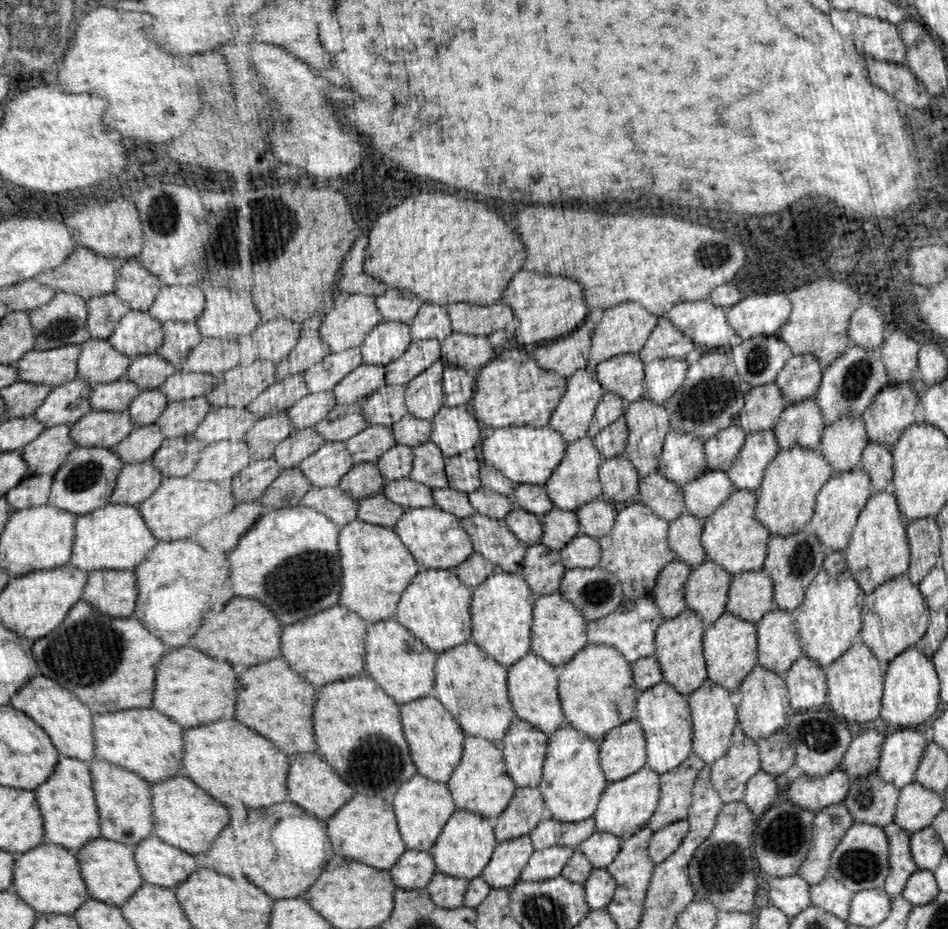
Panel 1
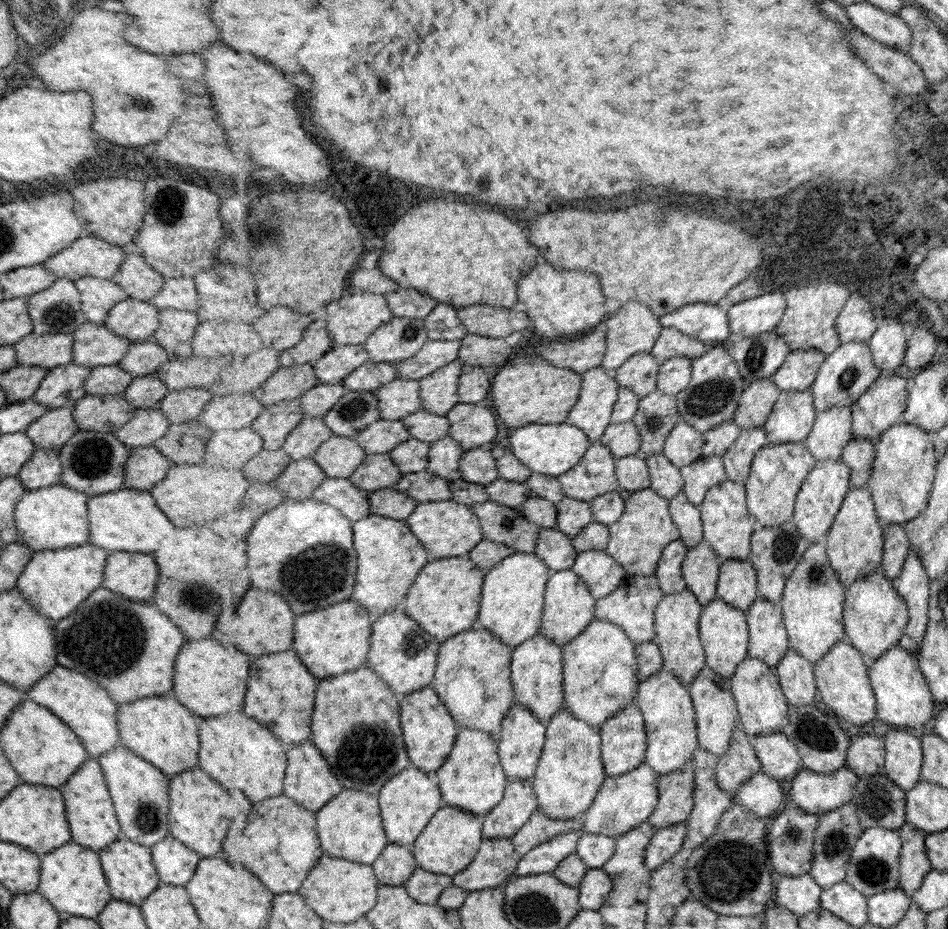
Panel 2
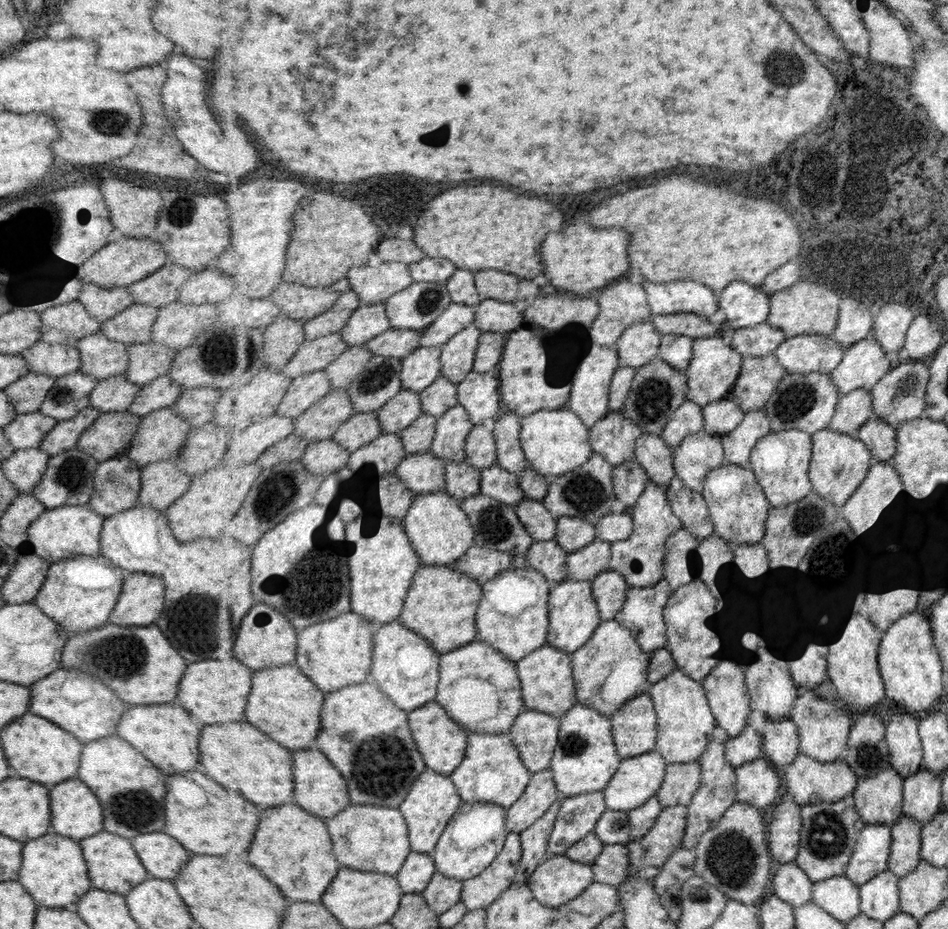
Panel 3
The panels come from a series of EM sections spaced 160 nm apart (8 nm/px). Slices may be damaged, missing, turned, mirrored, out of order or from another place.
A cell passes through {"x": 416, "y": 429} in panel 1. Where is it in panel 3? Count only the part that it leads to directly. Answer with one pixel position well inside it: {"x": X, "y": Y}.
{"x": 440, "y": 398}

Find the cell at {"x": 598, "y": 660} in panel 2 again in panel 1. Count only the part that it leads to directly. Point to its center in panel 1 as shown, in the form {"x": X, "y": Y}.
{"x": 597, "y": 690}

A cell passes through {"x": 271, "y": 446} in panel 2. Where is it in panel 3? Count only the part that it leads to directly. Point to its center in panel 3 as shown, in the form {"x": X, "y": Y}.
{"x": 308, "y": 391}

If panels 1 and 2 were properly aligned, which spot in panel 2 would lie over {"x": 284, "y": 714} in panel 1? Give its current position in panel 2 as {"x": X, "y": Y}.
{"x": 284, "y": 712}

